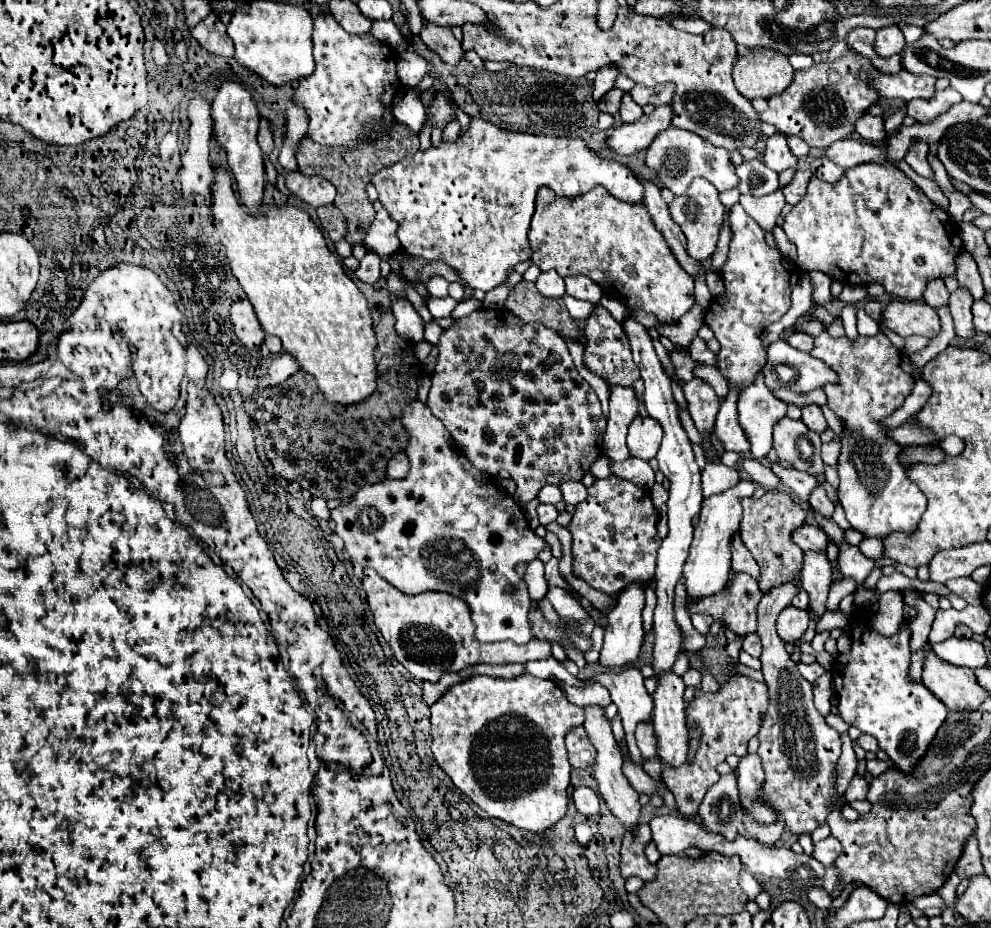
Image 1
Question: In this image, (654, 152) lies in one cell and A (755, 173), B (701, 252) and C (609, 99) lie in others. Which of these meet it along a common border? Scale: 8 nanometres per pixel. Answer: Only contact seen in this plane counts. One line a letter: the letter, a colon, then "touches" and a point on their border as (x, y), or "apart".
A: touches (737, 176)
B: touches (703, 178)
C: apart

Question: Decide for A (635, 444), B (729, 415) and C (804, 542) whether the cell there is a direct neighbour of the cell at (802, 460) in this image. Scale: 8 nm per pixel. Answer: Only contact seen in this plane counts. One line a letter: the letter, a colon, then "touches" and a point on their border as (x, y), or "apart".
A: apart
B: apart
C: apart

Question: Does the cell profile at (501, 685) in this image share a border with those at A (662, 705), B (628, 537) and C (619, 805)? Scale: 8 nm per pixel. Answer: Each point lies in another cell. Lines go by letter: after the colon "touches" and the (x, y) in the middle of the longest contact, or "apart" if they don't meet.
A: apart
B: apart
C: touches (584, 716)

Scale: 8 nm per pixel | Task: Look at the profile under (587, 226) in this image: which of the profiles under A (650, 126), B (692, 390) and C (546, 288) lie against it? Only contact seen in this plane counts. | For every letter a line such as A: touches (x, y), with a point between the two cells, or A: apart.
A: apart
B: apart
C: touches (555, 270)

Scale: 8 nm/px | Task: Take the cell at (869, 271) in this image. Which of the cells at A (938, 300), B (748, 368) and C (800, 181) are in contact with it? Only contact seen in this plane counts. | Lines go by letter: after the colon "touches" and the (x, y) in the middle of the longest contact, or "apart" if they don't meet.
A: touches (929, 282)
B: touches (797, 267)
C: touches (805, 193)

